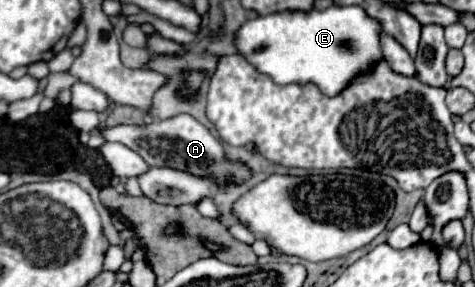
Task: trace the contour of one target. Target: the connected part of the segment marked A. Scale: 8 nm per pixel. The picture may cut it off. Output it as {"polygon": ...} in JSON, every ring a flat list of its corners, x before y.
{"polygon":[[187,114,159,120,159,122,153,122,147,126,105,128,103,136,109,142,121,142,127,148,135,150,149,166,175,168,175,170,189,172,199,178,209,178,215,188,223,188,227,182,239,186,239,184,245,184,253,176,253,170,245,162,227,160,223,142,219,138,215,138,203,124,199,124,195,118,191,118]]}

